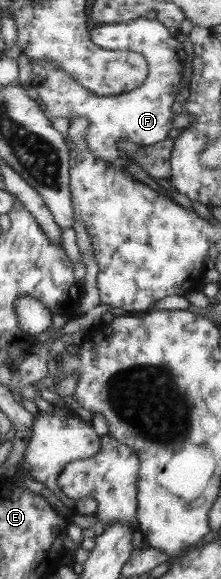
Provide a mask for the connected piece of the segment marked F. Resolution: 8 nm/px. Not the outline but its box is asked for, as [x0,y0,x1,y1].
[31,16,185,162]

